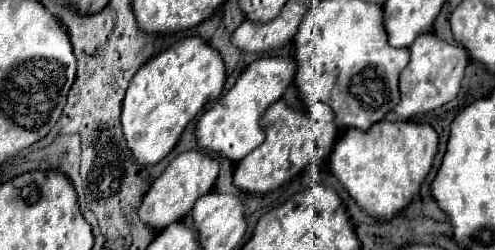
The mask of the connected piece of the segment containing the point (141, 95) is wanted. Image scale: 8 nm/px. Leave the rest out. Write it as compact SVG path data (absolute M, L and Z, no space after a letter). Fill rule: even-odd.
M200 37L182 39L172 47L168 47L166 51L162 51L160 55L152 57L148 63L144 63L132 77L130 87L126 89L126 97L122 101L122 117L120 117L122 133L134 155L134 161L146 167L146 165L156 165L160 159L164 159L178 143L180 133L196 117L196 113L202 111L206 103L214 101L222 93L224 77L226 77L226 71L224 71L222 57Z

